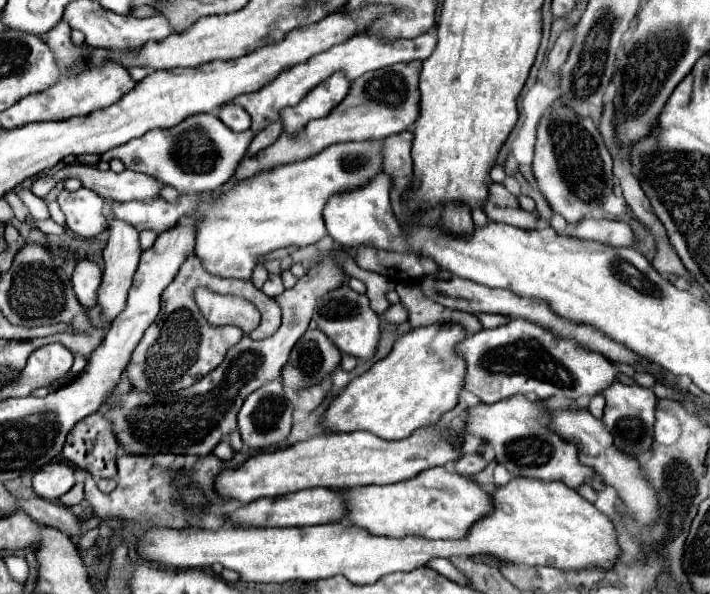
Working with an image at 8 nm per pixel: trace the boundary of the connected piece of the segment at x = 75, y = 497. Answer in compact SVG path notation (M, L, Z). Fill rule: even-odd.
M76 483L76 485L66 493L66 495L60 497L60 501L62 501L66 507L78 505L82 499L84 499L84 485L82 485L82 483Z

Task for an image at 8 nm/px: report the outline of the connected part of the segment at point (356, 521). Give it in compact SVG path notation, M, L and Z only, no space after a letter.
M432 467L418 477L392 485L366 485L344 489L348 515L342 525L358 525L374 535L406 537L418 535L426 539L464 539L468 529L492 511L492 497L476 481L458 473L448 473L444 467Z

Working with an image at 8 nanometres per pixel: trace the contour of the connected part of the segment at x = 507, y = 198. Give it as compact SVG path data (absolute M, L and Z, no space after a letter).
M488 183L488 199L482 209L490 221L508 223L520 229L536 229L538 225L538 213L520 209L516 195L512 195L502 183Z

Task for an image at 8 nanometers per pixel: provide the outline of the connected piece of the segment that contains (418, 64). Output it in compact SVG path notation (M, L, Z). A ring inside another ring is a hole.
M412 61L412 63L398 63L398 65L392 65L386 69L364 73L362 77L358 77L352 83L348 97L328 117L310 121L294 137L288 137L286 133L282 133L274 145L270 145L268 149L264 149L256 157L242 159L242 163L236 169L234 179L230 183L226 183L222 189L230 189L234 183L248 179L260 171L272 169L276 165L308 159L334 143L386 139L390 135L412 129L414 121L420 115L420 91L418 91L420 71L422 71L422 61Z

